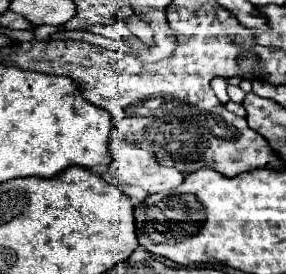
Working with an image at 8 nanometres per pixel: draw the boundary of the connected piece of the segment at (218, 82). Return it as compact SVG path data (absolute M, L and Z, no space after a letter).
M214 77L211 82L211 88L215 95L222 104L226 104L230 99L227 93L228 78L225 77Z

